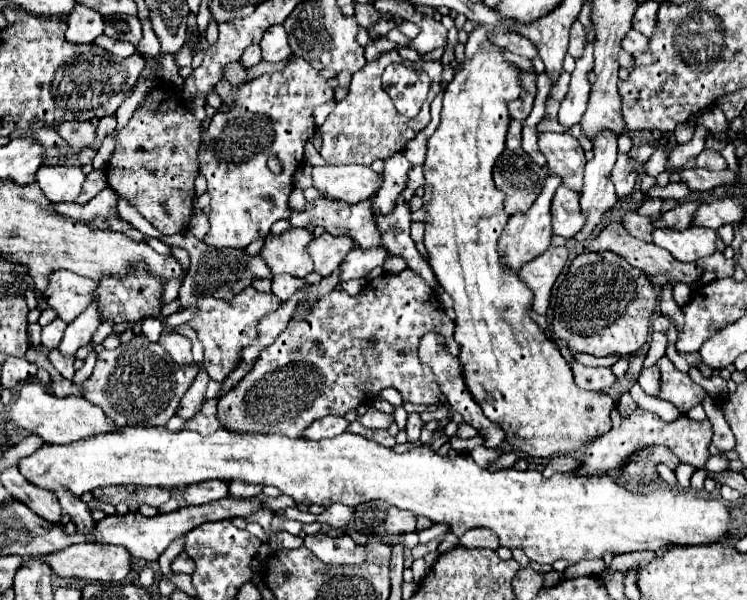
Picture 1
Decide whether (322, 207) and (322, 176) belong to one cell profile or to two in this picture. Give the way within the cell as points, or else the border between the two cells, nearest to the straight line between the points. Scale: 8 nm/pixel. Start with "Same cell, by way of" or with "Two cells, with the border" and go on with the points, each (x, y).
Two cells, with the border (321, 196), (328, 197), (333, 201), (340, 201), (348, 203), (349, 205), (354, 205), (368, 200), (368, 198), (372, 194), (378, 192)

